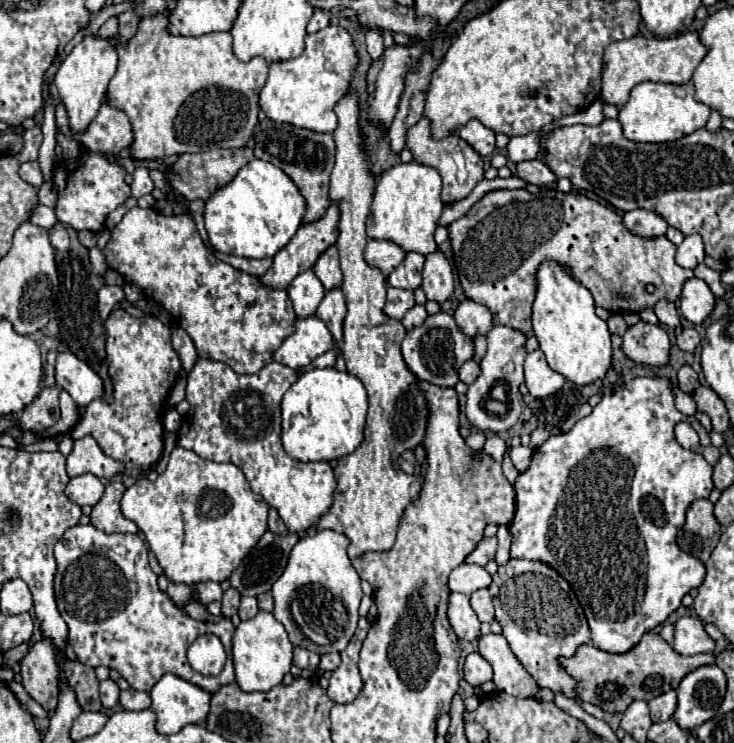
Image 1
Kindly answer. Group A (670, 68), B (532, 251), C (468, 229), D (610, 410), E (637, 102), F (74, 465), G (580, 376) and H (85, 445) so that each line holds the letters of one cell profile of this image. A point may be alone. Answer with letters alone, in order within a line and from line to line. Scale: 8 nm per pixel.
A
B C
D
E
F H
G

